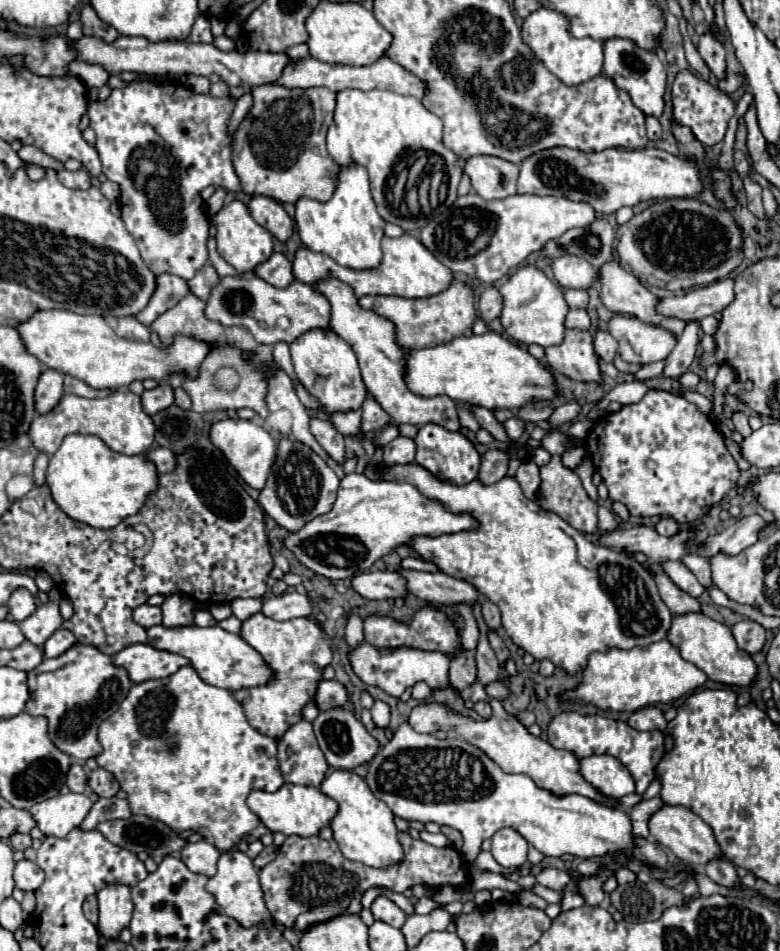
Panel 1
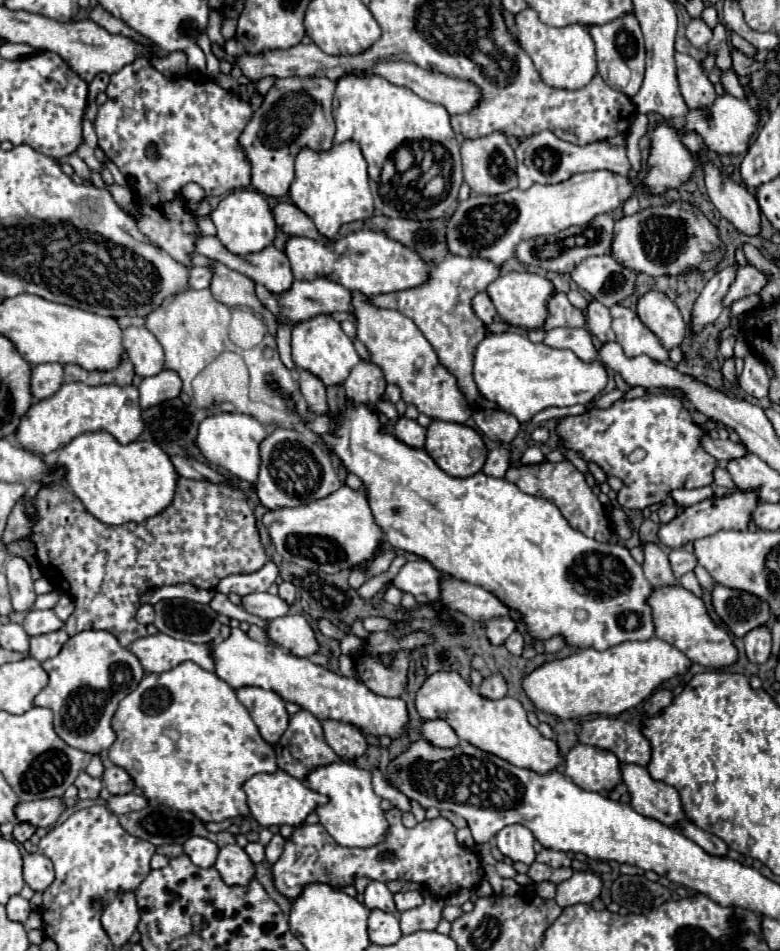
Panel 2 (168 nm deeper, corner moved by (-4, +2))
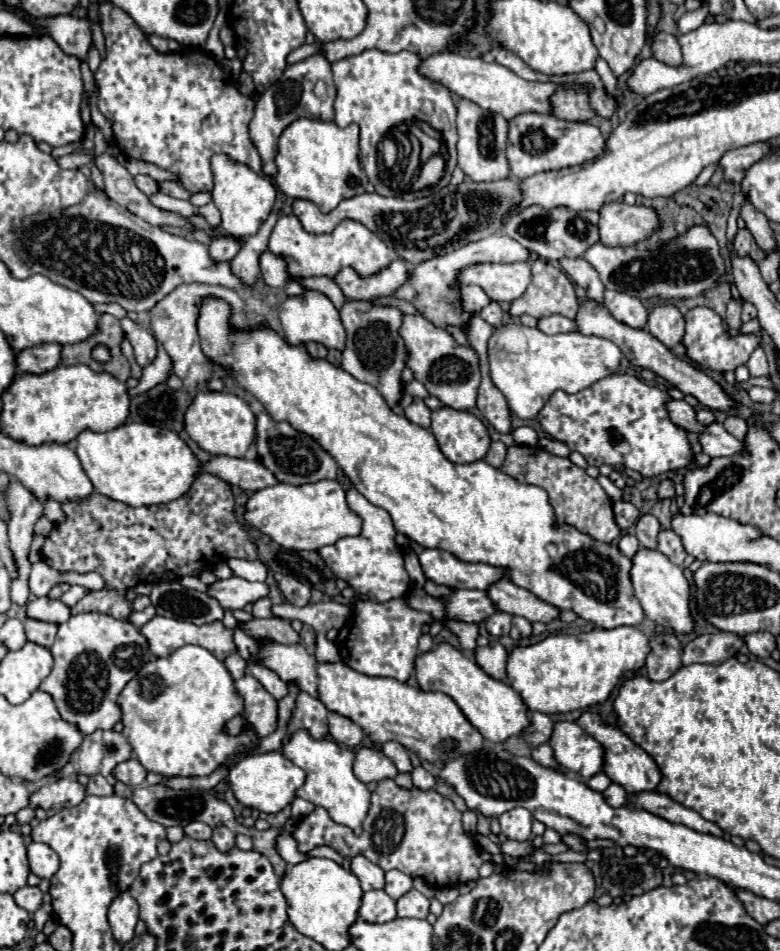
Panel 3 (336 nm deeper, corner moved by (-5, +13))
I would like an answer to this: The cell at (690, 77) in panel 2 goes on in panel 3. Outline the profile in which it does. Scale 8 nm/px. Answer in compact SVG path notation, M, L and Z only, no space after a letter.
M658 31L658 33L652 37L650 49L652 49L652 55L654 55L658 61L666 63L666 65L680 65L680 63L682 63L680 45L678 45L678 41L676 41L674 35L668 35L668 33Z

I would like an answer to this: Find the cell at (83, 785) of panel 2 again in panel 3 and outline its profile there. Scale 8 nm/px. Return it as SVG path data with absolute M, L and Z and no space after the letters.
M94 775L86 787L86 791L90 795L114 795L114 787L102 777L102 775Z

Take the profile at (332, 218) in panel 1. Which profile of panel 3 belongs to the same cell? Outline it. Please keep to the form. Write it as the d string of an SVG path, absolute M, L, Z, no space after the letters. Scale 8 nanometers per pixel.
M298 119L294 121L292 125L288 125L280 139L278 139L278 155L276 155L276 167L278 167L278 173L274 177L278 189L286 195L286 197L292 197L292 199L308 199L312 203L318 205L318 209L322 213L328 213L332 211L342 199L348 199L348 197L354 197L358 193L362 193L368 185L368 177L364 175L364 169L358 161L358 125L352 123L344 129L340 129L336 123L332 121L318 121L318 119Z

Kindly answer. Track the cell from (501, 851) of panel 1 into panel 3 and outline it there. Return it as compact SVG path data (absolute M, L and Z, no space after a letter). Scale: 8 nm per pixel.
M522 807L512 809L508 813L502 813L500 827L502 827L502 835L506 835L508 839L528 841L530 827L532 827L532 813L528 813L528 809L522 809Z

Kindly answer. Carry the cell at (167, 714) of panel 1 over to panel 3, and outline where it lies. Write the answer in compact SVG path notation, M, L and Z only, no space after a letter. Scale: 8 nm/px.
M186 645L176 649L168 657L156 657L154 661L146 663L138 671L138 675L130 679L128 685L122 689L122 693L118 695L118 703L122 707L124 733L134 747L134 757L152 773L162 773L168 777L210 775L218 765L226 763L230 755L238 755L238 759L242 759L248 747L258 741L252 729L246 729L246 733L236 737L222 733L224 723L240 715L244 705L234 689L234 679L230 677L224 663L200 645Z

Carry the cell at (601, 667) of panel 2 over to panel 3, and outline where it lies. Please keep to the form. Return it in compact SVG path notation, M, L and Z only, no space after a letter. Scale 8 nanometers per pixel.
M636 627L592 629L578 635L548 635L534 645L514 647L506 661L506 675L508 685L512 685L530 711L556 715L588 709L606 701L622 681L620 677L644 667L648 653L648 637Z

